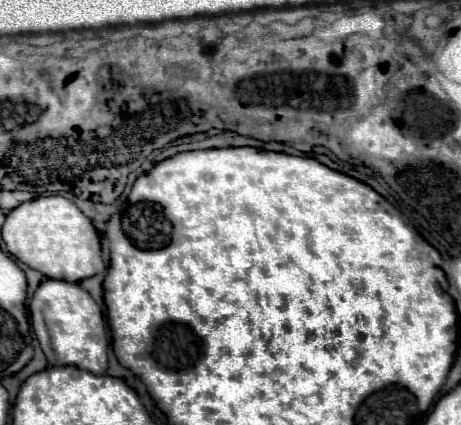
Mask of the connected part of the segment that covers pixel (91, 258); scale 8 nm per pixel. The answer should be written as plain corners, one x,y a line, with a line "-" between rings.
39,196
11,210
3,224
3,242
9,254
47,278
81,282
105,270
95,226
71,200
63,196

